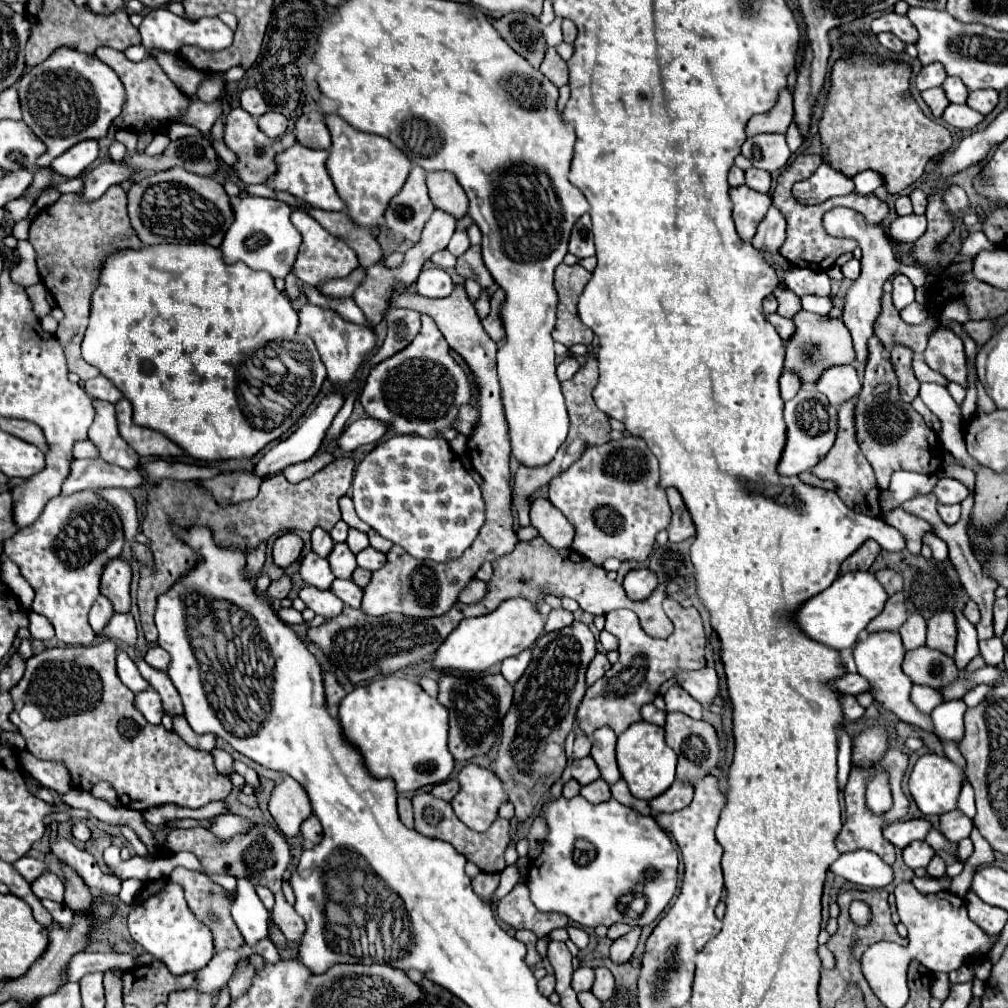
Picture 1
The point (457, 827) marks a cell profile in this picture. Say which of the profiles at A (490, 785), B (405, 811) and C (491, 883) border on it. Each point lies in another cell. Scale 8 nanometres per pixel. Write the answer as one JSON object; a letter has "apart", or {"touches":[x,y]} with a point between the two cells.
{"A":{"touches":[469,826]},"B":{"touches":[412,811]},"C":{"touches":[490,872]}}

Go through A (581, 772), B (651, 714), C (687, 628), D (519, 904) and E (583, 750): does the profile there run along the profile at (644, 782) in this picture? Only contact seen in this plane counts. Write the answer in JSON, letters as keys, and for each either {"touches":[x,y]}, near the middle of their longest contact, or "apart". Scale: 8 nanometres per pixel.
{"A":"apart","B":{"touches":[652,723]},"C":{"touches":[629,726]},"D":"apart","E":"apart"}

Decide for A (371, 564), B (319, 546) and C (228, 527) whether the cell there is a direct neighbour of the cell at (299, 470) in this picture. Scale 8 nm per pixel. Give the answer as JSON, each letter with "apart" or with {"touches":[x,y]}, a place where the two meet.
{"A":"apart","B":"apart","C":{"touches":[305,478]}}

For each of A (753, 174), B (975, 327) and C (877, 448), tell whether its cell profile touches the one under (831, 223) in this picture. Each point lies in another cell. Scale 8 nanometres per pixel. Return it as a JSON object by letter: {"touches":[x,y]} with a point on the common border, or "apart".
{"A":"apart","B":"apart","C":{"touches":[867,352]}}

